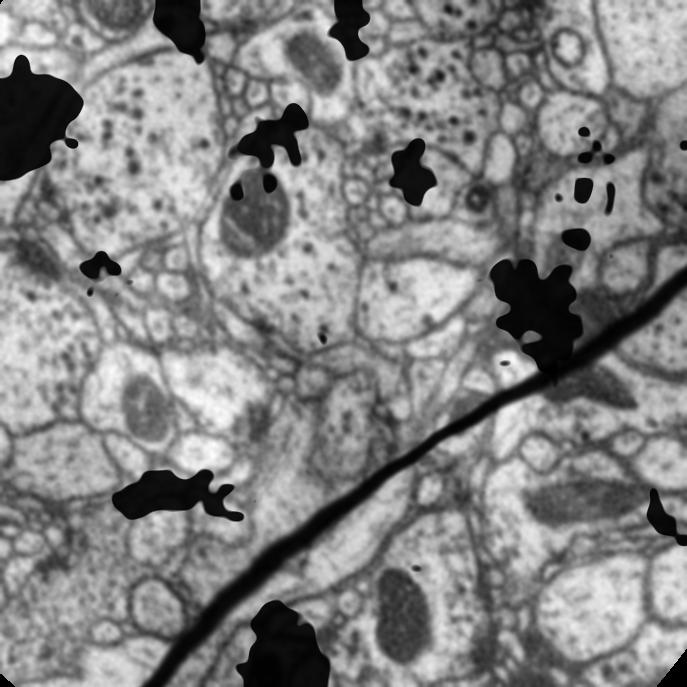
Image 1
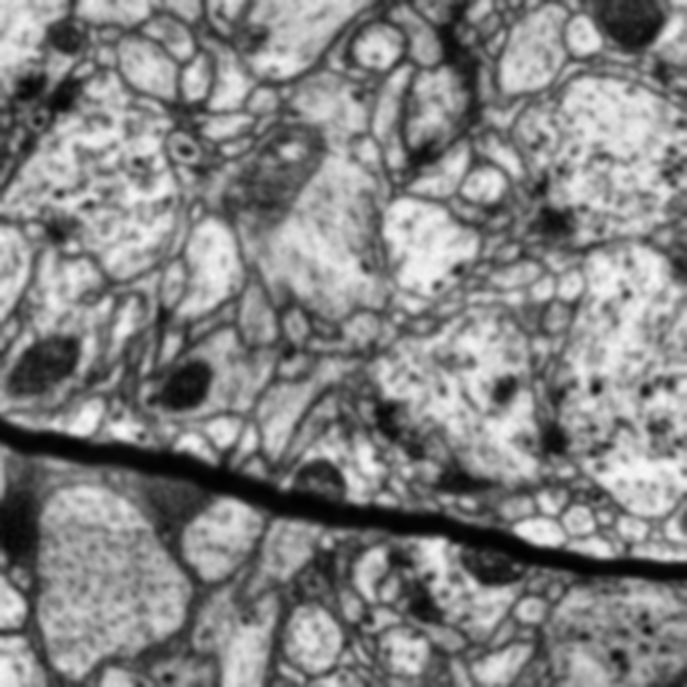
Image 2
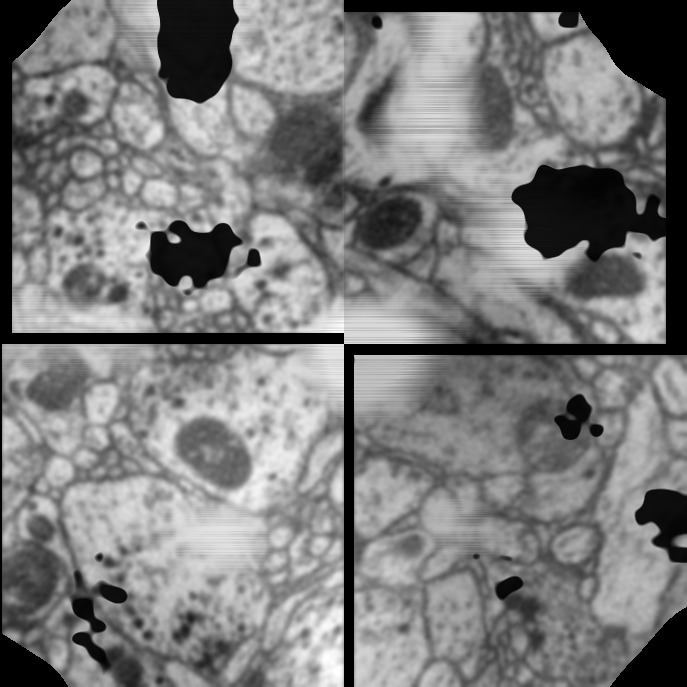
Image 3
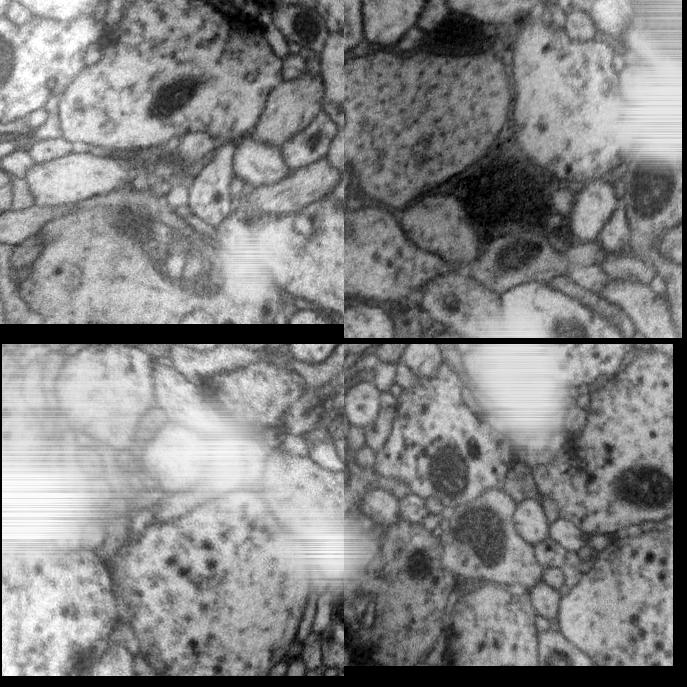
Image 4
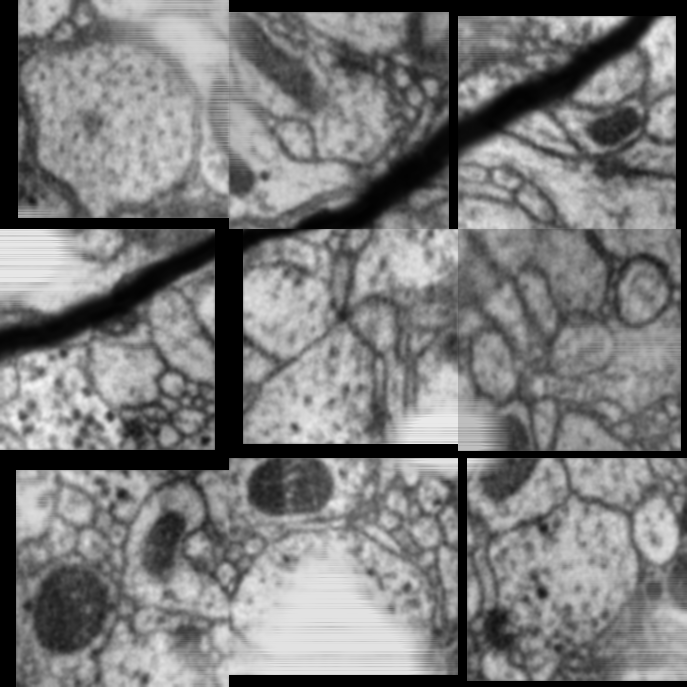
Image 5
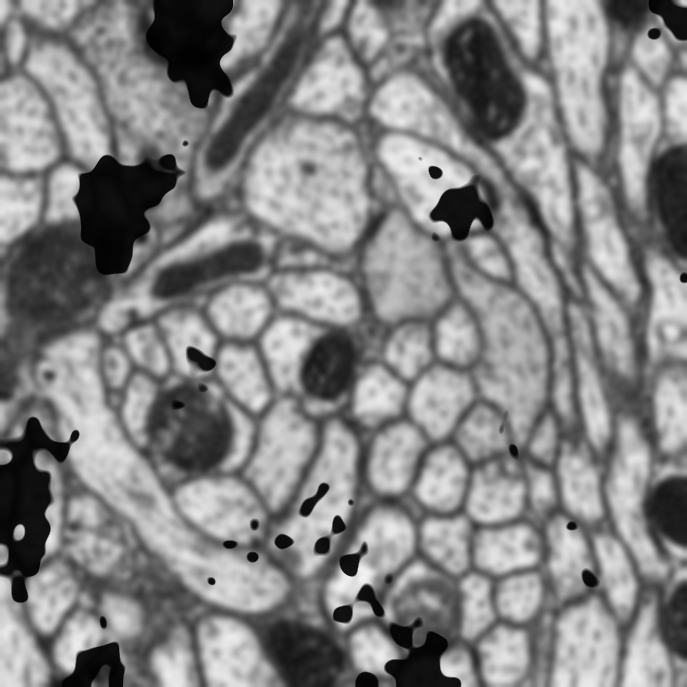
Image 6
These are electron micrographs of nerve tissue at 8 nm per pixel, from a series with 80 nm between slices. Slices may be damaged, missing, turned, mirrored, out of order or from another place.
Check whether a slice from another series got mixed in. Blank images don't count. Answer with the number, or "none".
6

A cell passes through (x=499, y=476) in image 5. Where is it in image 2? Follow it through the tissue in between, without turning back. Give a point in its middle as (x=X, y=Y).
(x=482, y=182)

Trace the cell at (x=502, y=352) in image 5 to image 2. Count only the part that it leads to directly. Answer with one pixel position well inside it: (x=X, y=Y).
(x=445, y=175)

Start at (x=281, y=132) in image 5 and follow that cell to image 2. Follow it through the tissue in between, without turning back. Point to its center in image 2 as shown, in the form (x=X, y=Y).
(x=84, y=419)

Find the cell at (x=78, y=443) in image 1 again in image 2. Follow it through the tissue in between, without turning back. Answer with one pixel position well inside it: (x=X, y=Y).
(x=534, y=52)

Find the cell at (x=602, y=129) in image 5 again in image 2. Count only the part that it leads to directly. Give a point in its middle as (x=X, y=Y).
(x=178, y=39)

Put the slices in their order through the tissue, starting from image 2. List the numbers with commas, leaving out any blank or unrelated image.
2, 4, 3, 1, 5

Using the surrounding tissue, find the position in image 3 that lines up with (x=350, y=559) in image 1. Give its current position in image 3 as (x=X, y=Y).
(x=561, y=326)

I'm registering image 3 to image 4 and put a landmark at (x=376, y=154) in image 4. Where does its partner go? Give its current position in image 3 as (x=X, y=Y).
(x=249, y=24)

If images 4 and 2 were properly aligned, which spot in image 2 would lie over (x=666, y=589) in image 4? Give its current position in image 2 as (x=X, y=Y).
(x=616, y=401)

